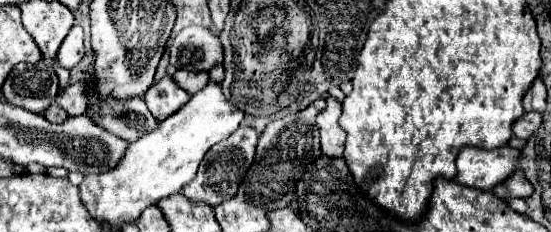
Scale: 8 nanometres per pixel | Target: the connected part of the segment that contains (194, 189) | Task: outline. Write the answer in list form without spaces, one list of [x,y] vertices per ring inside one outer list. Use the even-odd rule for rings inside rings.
[[[238,127],[226,141],[220,141],[218,145],[214,145],[214,149],[210,149],[210,153],[206,153],[206,157],[202,159],[202,165],[198,167],[196,179],[190,181],[182,189],[182,193],[194,203],[202,201],[210,207],[216,207],[222,201],[234,197],[244,175],[246,175],[246,171],[248,171],[248,167],[252,165],[256,141],[258,141],[258,133],[252,127]]]

